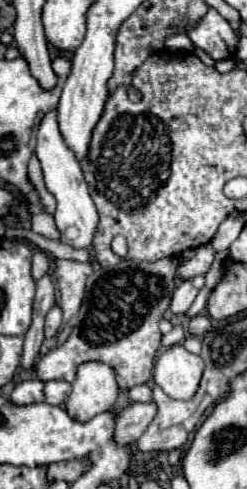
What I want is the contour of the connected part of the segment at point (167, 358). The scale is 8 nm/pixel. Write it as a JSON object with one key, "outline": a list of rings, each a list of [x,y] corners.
{"outline":[[[182,344],[164,350],[154,366],[154,382],[176,400],[194,398],[200,378],[204,372],[204,362],[200,356],[188,352]]]}

